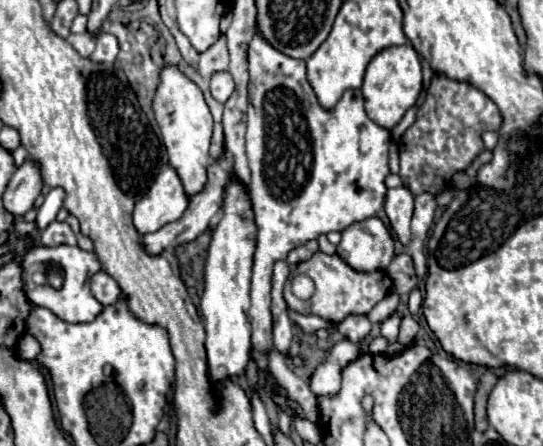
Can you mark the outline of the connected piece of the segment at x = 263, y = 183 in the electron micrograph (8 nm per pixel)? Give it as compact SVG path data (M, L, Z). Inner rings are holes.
M254 34L250 48L248 48L248 60L250 60L250 82L248 82L248 130L246 130L246 154L248 154L248 164L252 170L252 184L250 184L250 198L252 198L252 208L254 208L254 216L256 216L256 226L258 226L258 236L256 236L256 254L254 254L254 266L252 266L252 284L250 284L250 296L252 296L252 306L250 306L250 318L252 318L252 358L256 362L256 370L258 374L266 374L266 378L270 378L270 370L268 370L268 356L272 352L272 314L270 314L270 276L272 276L272 266L276 260L286 260L288 252L296 246L306 244L308 240L318 238L320 234L328 234L332 230L344 230L354 222L362 222L366 218L376 216L376 212L382 208L384 204L384 196L386 196L386 184L384 178L390 174L388 168L388 146L390 146L390 132L384 130L382 126L378 126L376 122L372 122L364 110L364 98L360 94L360 90L346 90L344 96L340 98L340 102L336 104L334 110L324 110L320 108L316 94L312 90L312 86L308 84L306 78L306 62L304 60L296 60L296 58L288 58L286 54L280 54L276 48L272 48L268 42L264 42L264 38L260 38L260 34Z

